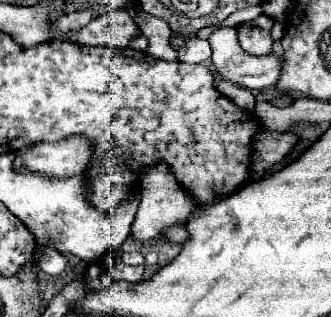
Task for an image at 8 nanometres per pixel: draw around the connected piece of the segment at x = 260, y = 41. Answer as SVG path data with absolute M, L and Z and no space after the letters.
M259 16L251 22L243 22L237 26L239 32L239 44L245 52L251 56L267 56L271 52L271 36L269 30L273 26L273 20L269 16Z

